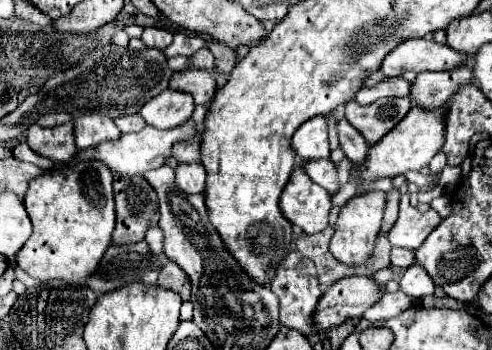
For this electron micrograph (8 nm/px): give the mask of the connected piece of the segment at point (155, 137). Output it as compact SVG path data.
M188 122L186 126L178 126L174 130L158 130L152 126L146 126L140 132L134 134L122 134L118 140L110 140L110 142L102 142L100 146L94 146L92 150L80 150L78 156L74 158L74 162L82 162L82 160L100 160L102 164L106 164L110 170L120 172L124 176L136 176L136 174L144 174L148 170L160 168L164 164L164 160L170 156L172 144L178 140L186 140L194 134L194 122Z

